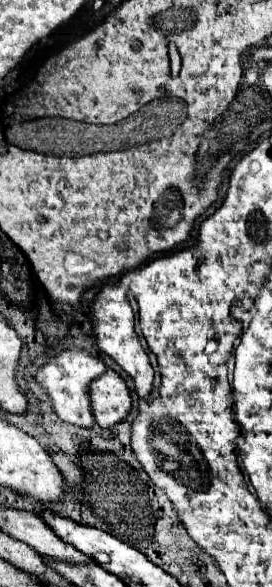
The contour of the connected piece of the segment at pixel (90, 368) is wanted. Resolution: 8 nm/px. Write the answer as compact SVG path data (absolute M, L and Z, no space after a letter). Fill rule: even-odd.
M62 350L58 354L54 354L52 358L48 358L46 364L42 364L38 368L38 372L34 374L34 380L46 390L54 412L58 414L60 420L70 422L74 426L82 426L82 428L92 428L94 424L94 416L92 416L92 408L90 408L90 394L88 394L88 384L104 374L106 366L102 360L90 356L86 350Z

